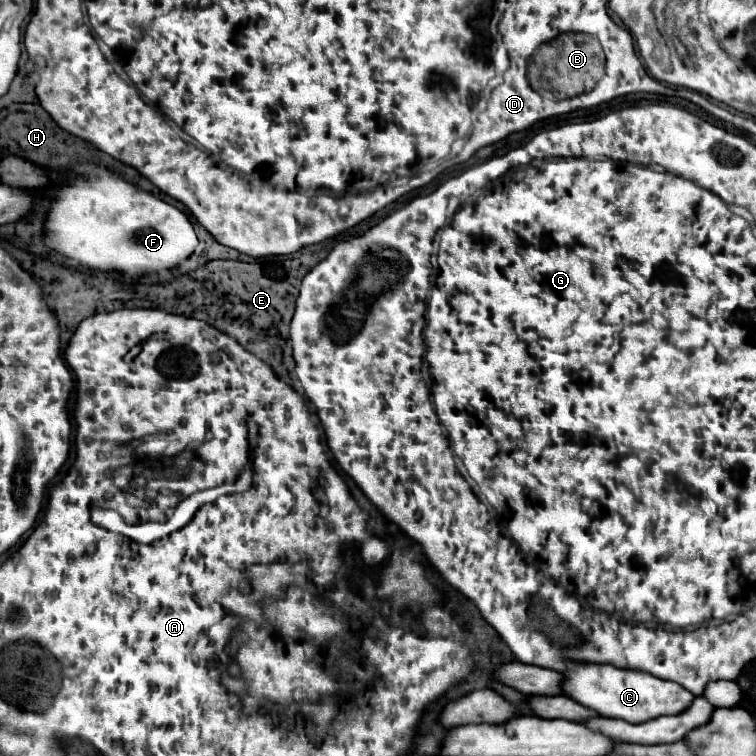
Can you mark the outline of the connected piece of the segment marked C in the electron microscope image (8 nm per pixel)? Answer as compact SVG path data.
M569 664L565 678L569 678L569 694L565 696L577 698L577 702L583 702L583 706L593 706L593 710L599 710L601 716L621 718L631 724L643 724L659 716L681 714L695 698L677 682L661 680L645 672L615 668L609 664Z

